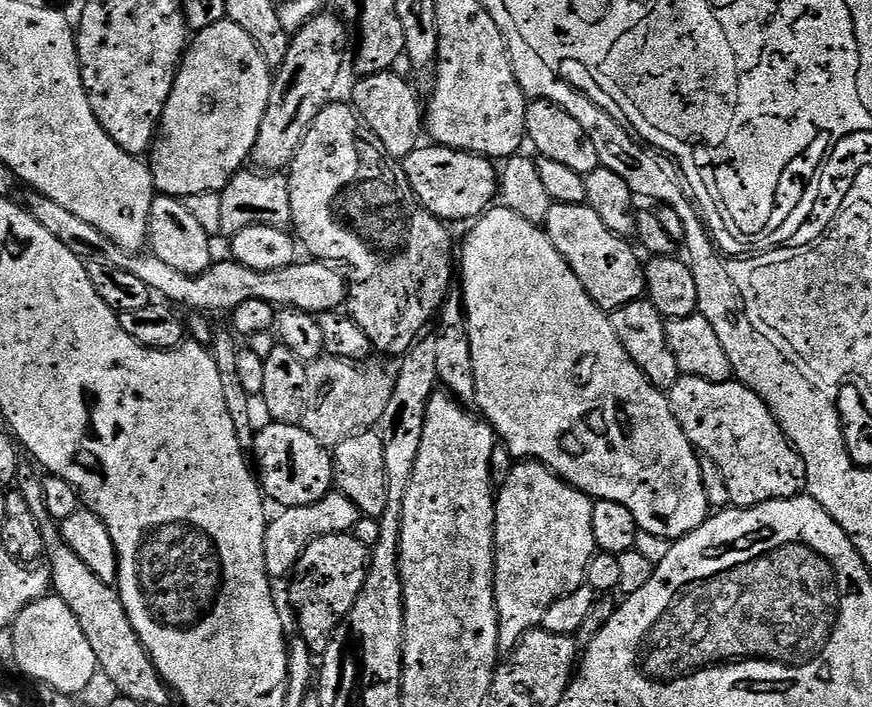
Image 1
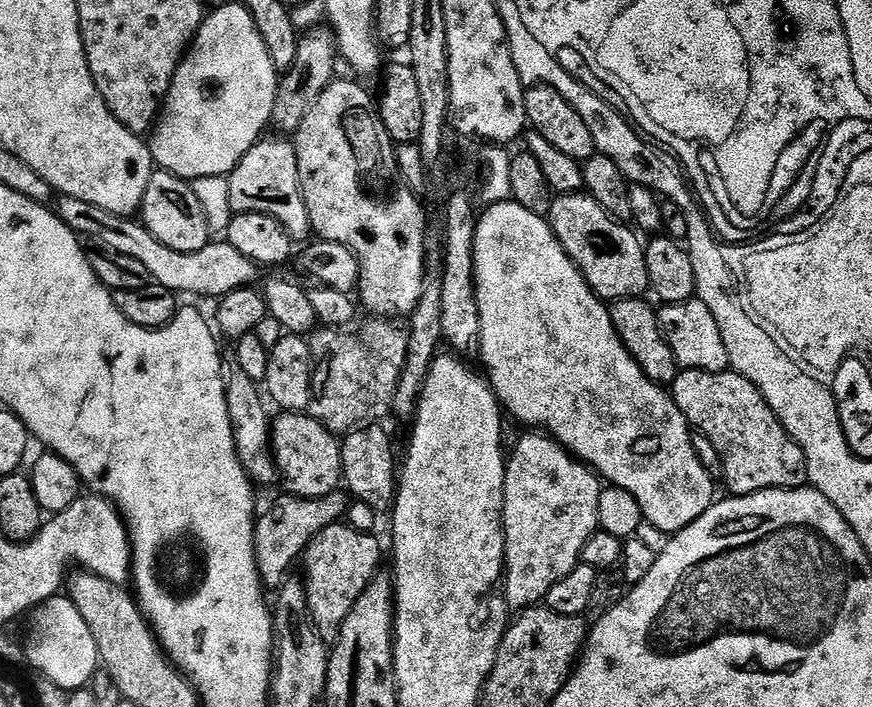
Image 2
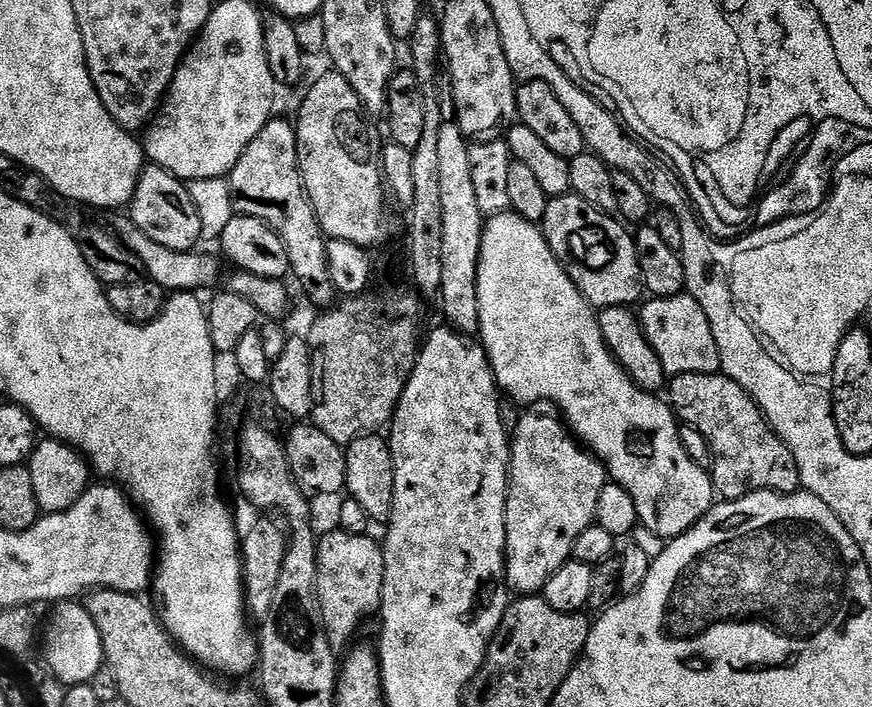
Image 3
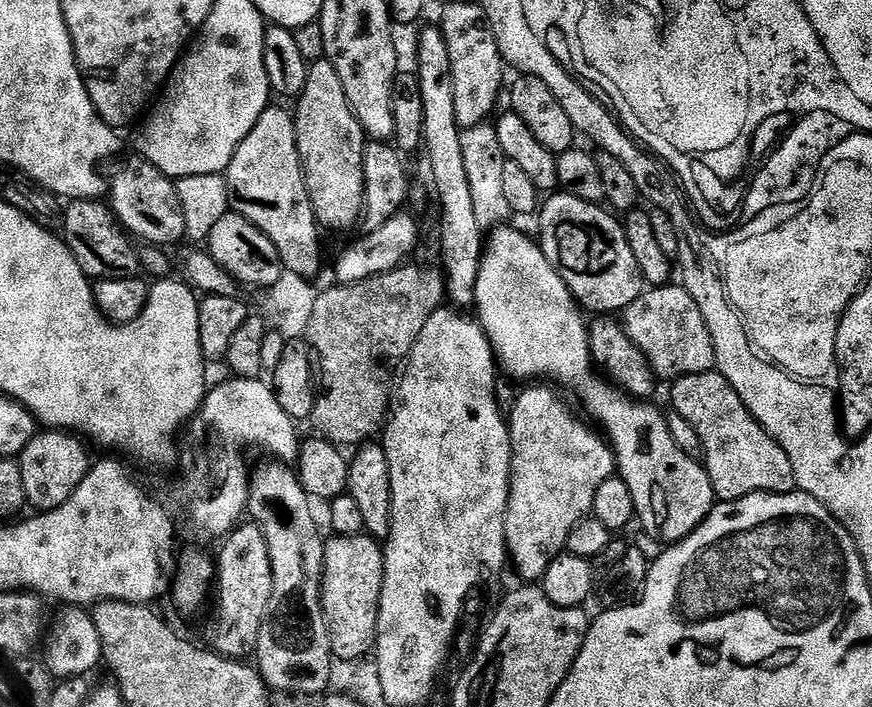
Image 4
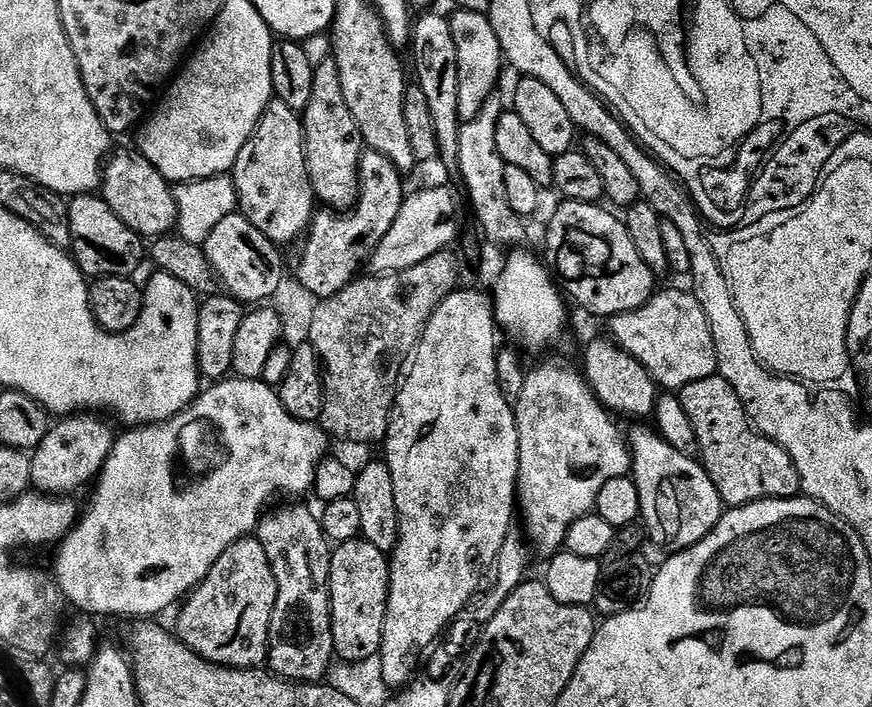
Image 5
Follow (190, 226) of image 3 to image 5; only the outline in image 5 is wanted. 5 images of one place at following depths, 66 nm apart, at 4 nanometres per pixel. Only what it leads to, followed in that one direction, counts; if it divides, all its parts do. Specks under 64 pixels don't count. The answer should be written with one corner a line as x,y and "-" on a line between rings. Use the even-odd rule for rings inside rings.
135,147
113,151
102,172
102,197
110,209
145,238
169,235
176,228
176,194
173,185

